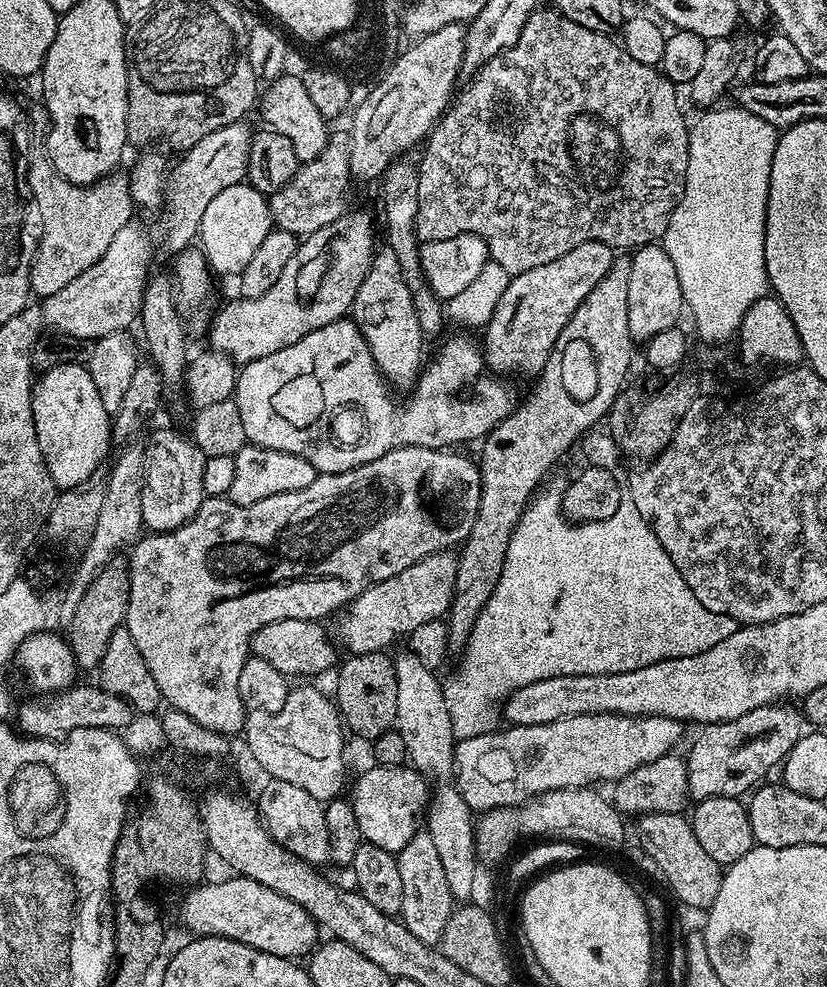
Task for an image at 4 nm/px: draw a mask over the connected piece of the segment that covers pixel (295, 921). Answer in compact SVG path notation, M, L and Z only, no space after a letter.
M236 874L231 878L192 888L185 894L180 916L192 934L230 938L266 954L289 958L307 957L317 947L318 925L303 906L245 876Z

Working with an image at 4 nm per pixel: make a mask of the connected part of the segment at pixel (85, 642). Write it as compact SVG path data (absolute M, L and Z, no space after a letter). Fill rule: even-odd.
M115 558L91 582L82 600L71 611L70 634L68 641L75 656L77 667L81 670L95 671L105 654L106 644L114 630L123 625L129 606L129 574L127 563Z

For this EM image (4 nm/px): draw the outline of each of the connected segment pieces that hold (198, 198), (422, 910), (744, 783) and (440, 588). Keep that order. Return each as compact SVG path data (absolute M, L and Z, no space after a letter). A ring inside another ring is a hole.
M241 122L222 126L222 130L206 134L206 138L187 149L181 155L184 157L171 169L162 197L162 205L168 211L164 216L164 224L176 235L180 246L187 245L191 241L188 239L191 236L193 239L199 233L202 214L206 214L206 206L210 206L211 200L218 198L226 186L234 186L245 179L249 148L254 135L253 129L248 129L246 125L247 123Z
M417 830L402 846L400 852L395 853L399 877L402 878L402 908L399 919L414 934L419 941L433 946L439 945L446 930L446 922L454 911L454 897L450 884L446 880L442 858L438 858L438 849L434 847L434 838L430 838L427 830Z
M791 705L761 706L738 719L705 725L693 742L690 752L686 754L689 797L698 802L707 797L735 796L738 798L751 791L762 779L765 779L767 777L765 775L787 757L806 728L804 716L797 709L795 711L788 706Z
M455 551L435 552L414 562L414 566L406 566L402 574L394 574L394 578L386 578L367 588L357 600L347 605L343 613L340 632L349 648L347 651L352 654L383 652L391 649L391 644L399 636L400 639L407 637L414 626L447 617L452 595L456 592L459 569L460 561Z

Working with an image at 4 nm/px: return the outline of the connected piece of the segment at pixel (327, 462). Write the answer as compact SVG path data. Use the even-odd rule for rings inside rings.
M341 318L329 324L313 327L305 336L298 338L298 342L294 342L282 350L274 350L274 354L266 354L266 358L258 358L243 365L236 377L234 399L238 406L238 414L242 414L242 430L246 430L249 444L257 444L259 448L282 450L286 454L298 454L298 458L306 458L306 462L310 462L310 466L314 466L317 473L327 474L330 472L349 472L351 468L357 468L366 462L374 462L374 458L382 458L382 454L386 454L401 443L400 412L396 409L395 402L388 397L387 391L389 392L386 381L376 368L376 363L362 338L360 328L351 318Z

